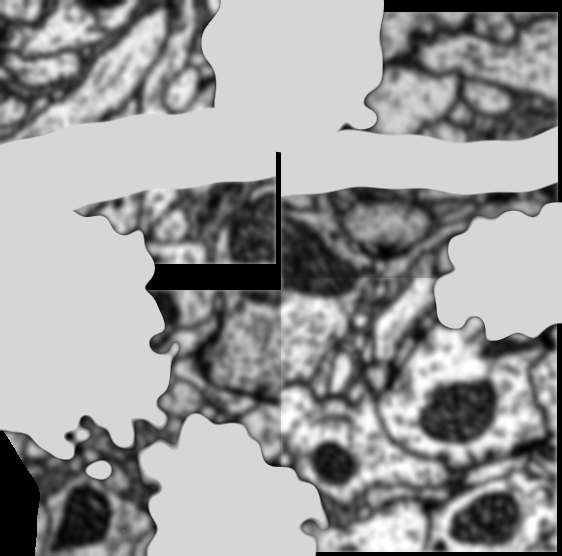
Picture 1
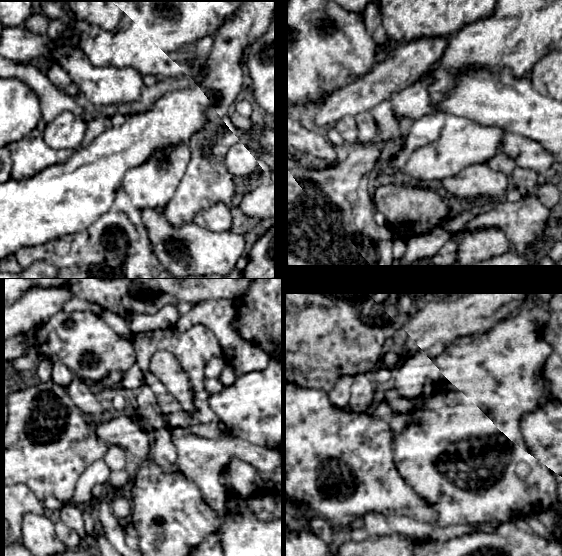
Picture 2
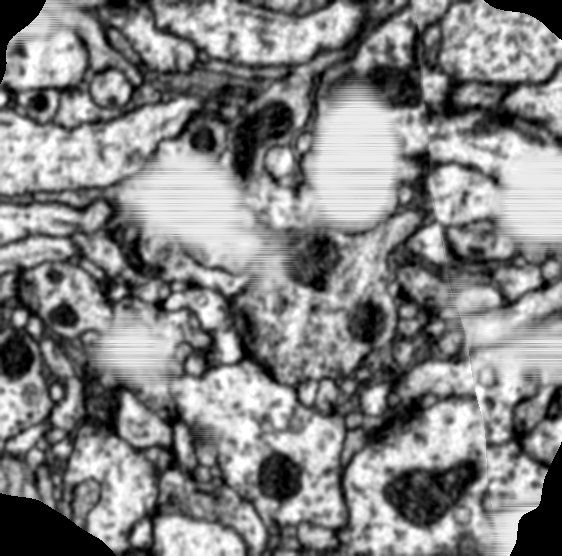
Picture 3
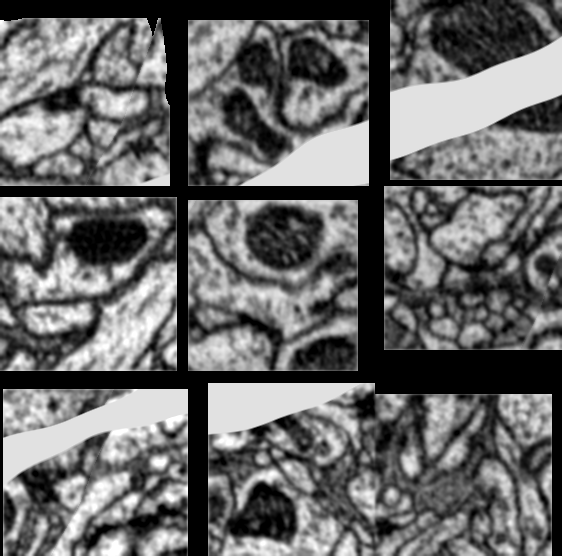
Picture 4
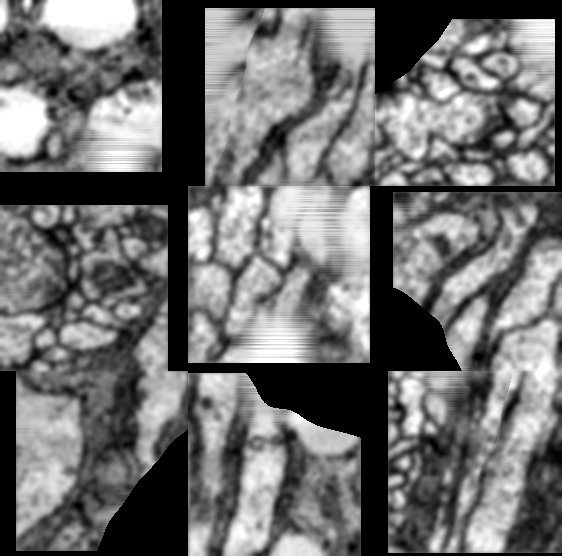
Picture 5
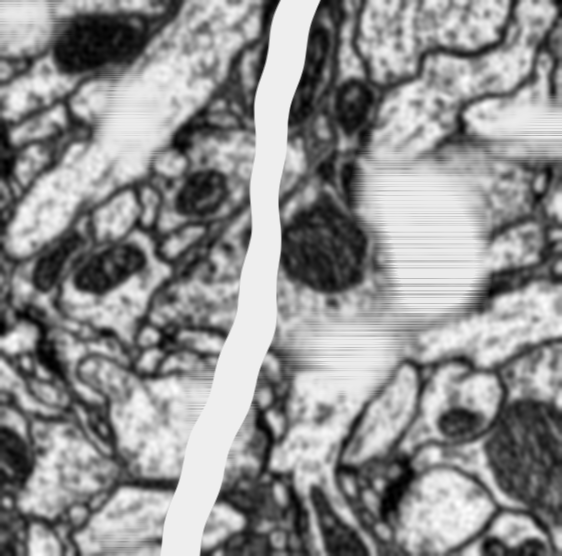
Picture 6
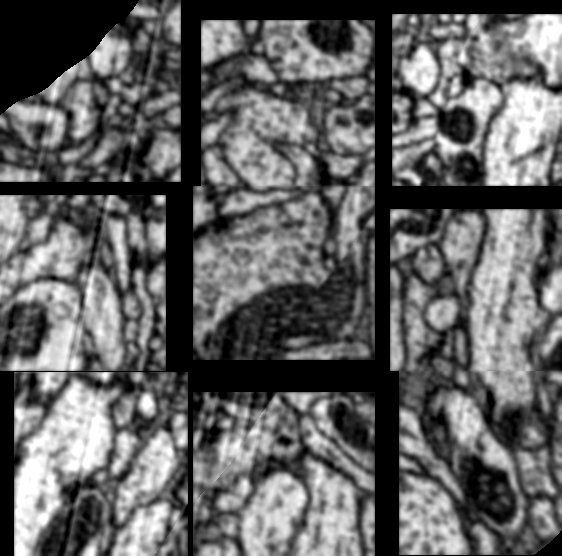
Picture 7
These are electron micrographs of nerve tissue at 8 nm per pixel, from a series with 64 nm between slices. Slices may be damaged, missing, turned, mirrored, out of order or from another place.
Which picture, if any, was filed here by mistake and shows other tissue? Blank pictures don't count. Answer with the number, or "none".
5

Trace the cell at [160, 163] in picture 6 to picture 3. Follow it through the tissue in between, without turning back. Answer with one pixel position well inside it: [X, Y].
[279, 161]

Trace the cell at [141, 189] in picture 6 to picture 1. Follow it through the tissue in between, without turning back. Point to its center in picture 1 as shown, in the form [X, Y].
[174, 225]

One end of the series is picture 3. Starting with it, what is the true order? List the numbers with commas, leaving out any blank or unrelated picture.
3, 2, 1, 4, 7, 6

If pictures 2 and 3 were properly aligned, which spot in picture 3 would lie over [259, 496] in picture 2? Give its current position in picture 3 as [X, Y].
[197, 491]

